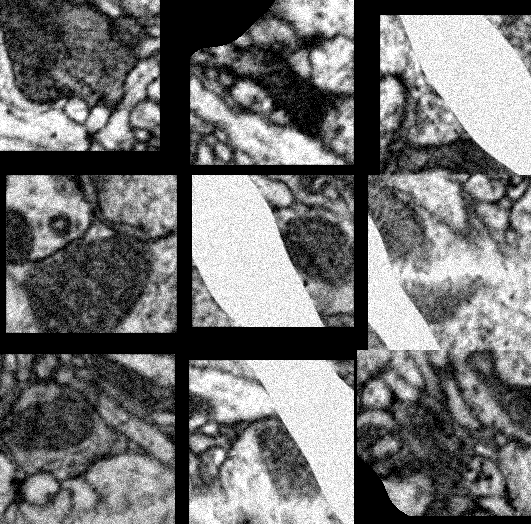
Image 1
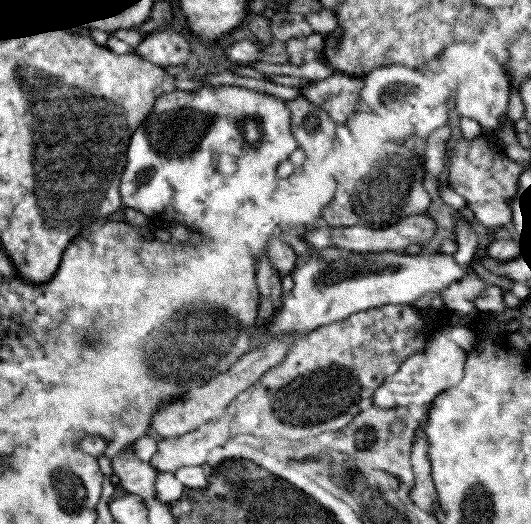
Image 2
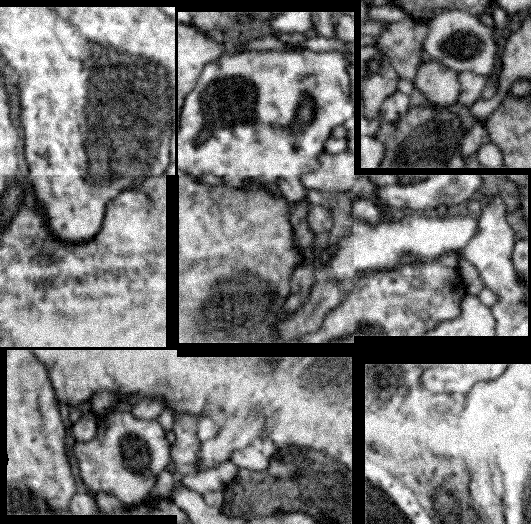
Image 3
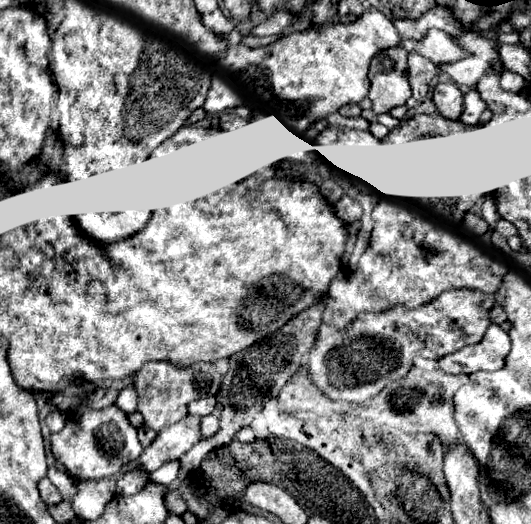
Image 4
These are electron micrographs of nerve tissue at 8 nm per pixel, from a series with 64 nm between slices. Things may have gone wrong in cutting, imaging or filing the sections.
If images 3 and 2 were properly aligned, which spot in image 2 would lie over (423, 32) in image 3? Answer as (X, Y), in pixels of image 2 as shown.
(363, 84)

